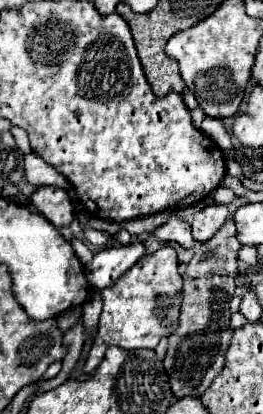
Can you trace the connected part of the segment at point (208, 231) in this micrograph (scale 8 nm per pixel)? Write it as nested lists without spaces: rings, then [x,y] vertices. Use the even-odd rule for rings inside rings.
[[[212,204],[196,212],[192,220],[192,234],[196,236],[196,242],[202,244],[204,240],[212,238],[226,218],[228,218],[228,206],[224,204]]]

